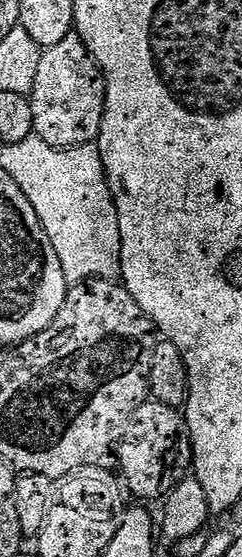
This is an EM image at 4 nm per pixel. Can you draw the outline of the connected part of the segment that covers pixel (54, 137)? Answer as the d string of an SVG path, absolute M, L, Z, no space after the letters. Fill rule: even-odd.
M67 34L61 44L53 44L43 50L41 64L37 64L37 80L33 80L29 97L33 108L34 137L45 140L45 144L53 148L72 150L75 146L92 145L98 139L103 123L103 108L107 104L107 80L78 34Z

